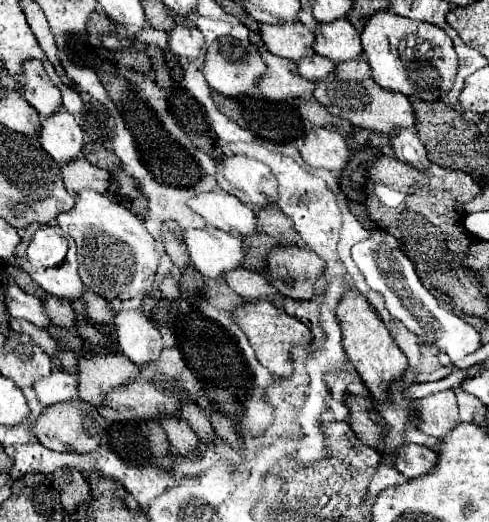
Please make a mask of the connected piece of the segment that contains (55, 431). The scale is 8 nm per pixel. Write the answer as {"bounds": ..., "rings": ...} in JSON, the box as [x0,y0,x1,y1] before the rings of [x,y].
{"bounds":[32,399,108,453],"rings":[[[76,399],[76,401],[46,407],[44,413],[38,417],[32,433],[48,449],[62,451],[62,453],[68,453],[68,451],[70,453],[92,453],[100,447],[100,433],[106,429],[108,429],[108,425],[106,425],[104,417],[98,413],[98,409]]]}

